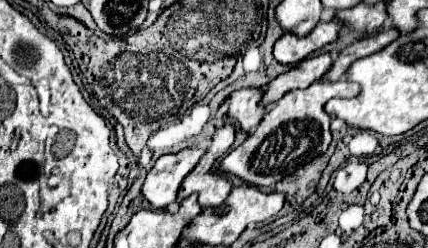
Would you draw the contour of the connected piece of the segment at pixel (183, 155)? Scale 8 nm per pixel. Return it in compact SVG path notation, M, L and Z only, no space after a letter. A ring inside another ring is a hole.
M184 148L178 154L164 154L156 160L142 186L142 194L152 208L162 210L176 200L176 192L184 176L198 164L202 156L202 148Z

